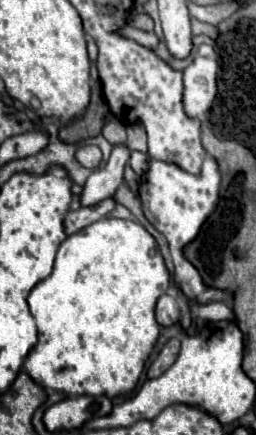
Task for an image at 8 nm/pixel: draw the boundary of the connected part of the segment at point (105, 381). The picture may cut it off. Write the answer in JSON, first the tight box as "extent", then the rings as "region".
{"extent":[22,218,168,398],"region":[[[102,218],[90,226],[86,226],[84,230],[80,230],[78,234],[72,234],[68,236],[60,248],[58,248],[58,254],[56,254],[56,262],[54,262],[54,270],[52,274],[42,280],[40,284],[34,286],[34,290],[30,292],[28,296],[28,306],[30,306],[30,312],[36,320],[36,326],[38,326],[38,344],[36,348],[26,356],[24,360],[24,366],[22,370],[26,370],[26,374],[38,382],[42,388],[52,388],[52,390],[58,390],[58,392],[64,392],[66,396],[82,396],[82,394],[88,394],[88,396],[108,396],[108,398],[114,398],[114,396],[122,396],[122,394],[130,394],[138,380],[140,380],[140,374],[144,370],[144,364],[158,340],[158,334],[160,334],[160,324],[156,322],[154,318],[154,306],[156,306],[156,300],[168,290],[168,270],[164,266],[164,260],[162,260],[162,254],[158,250],[158,244],[156,240],[148,234],[148,230],[138,224],[136,220],[118,220],[118,218]]]}

